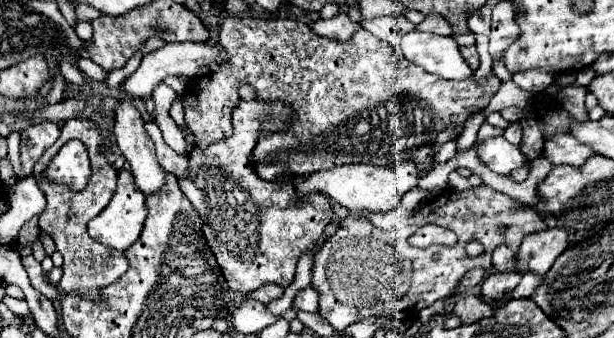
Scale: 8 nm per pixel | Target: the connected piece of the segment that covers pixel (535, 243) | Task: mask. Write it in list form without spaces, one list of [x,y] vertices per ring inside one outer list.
[[[547,228],[541,232],[527,234],[519,246],[517,262],[519,270],[531,270],[535,274],[545,274],[559,254],[567,248],[567,230],[565,228]]]

